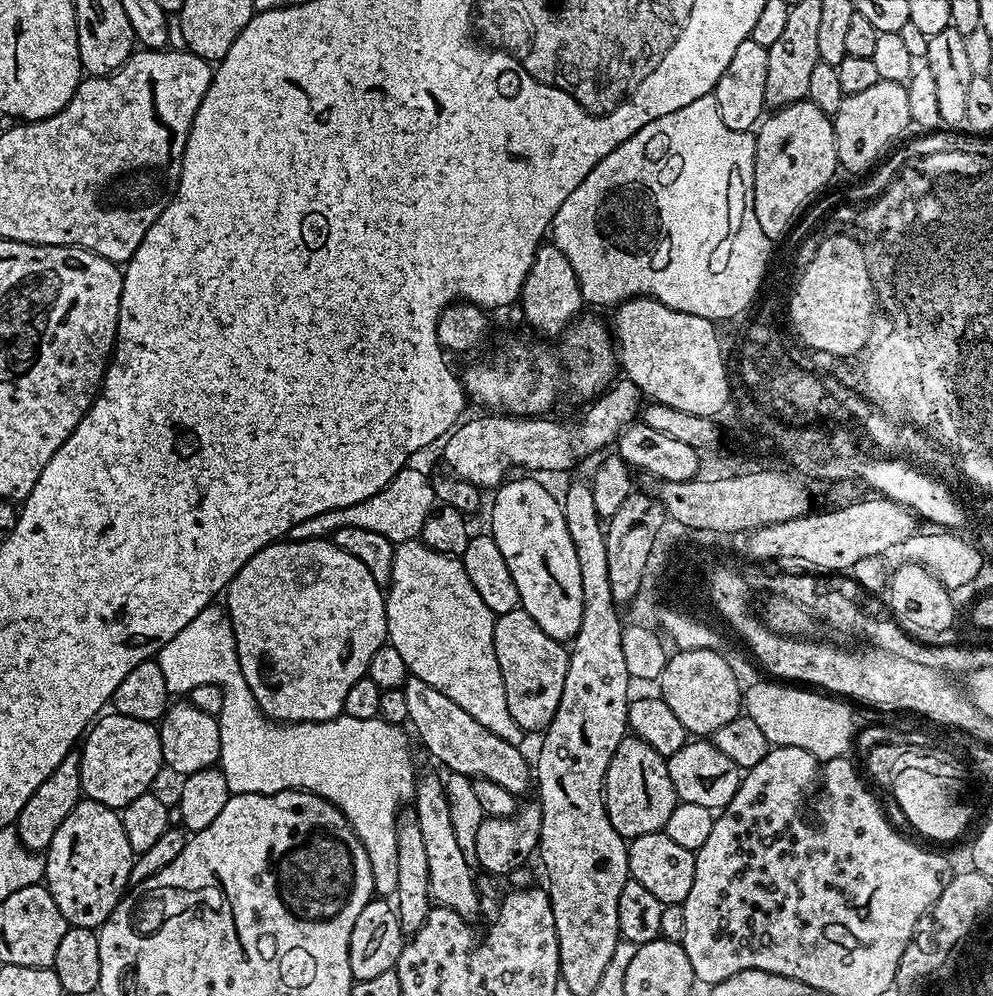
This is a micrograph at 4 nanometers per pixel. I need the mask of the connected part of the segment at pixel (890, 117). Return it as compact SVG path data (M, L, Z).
M880 79L859 94L845 96L842 106L838 106L836 115L832 117L840 168L843 171L860 172L856 174L875 169L889 155L888 147L899 138L900 132L906 131L911 124L908 90L898 82Z

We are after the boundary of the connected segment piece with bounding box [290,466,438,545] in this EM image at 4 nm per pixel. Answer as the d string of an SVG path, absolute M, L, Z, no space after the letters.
M406 466L385 488L378 490L370 498L362 502L354 502L354 506L346 506L338 510L330 510L318 514L314 518L306 518L290 533L293 540L314 540L331 537L340 528L357 528L358 530L374 530L374 534L382 534L382 538L392 541L393 545L404 544L408 540L417 539L423 530L423 523L437 507L438 501L433 488L433 481L424 472L413 466Z

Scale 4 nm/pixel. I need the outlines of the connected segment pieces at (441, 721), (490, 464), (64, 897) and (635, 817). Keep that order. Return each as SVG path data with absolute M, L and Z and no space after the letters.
M409 675L407 677L407 680L403 684L403 689L404 689L404 693L406 694L406 703L407 703L407 708L408 708L408 724L410 725L411 731L414 733L414 736L415 736L414 731L416 731L416 736L418 739L421 740L422 743L424 743L425 750L428 751L429 754L432 755L433 758L436 759L438 763L445 764L445 766L448 767L450 771L457 772L457 774L460 776L468 776L467 778L475 778L477 780L489 780L490 782L496 783L496 785L498 785L498 786L503 786L503 788L506 790L510 790L510 794L514 794L518 798L523 797L523 792L526 791L527 788L530 788L530 785L533 783L534 772L533 772L533 769L530 767L529 757L527 760L527 758L524 757L522 753L520 753L521 749L519 747L517 747L517 745L511 744L510 742L506 742L502 738L498 738L498 734L490 734L490 730L486 730L486 726L482 726L482 722L477 722L476 719L470 718L470 714L466 714L466 710L462 710L462 706L458 706L458 702L453 702L453 700L451 700L450 698L446 698L446 694L442 694L442 690L434 690L434 686L429 686L427 684L427 682L422 682L422 678L418 678L417 676Z
M620 378L617 379L615 383L613 383L607 390L601 392L600 395L597 396L595 400L591 401L591 403L589 403L585 408L588 409L586 409L584 412L584 421L582 421L581 424L555 424L554 421L548 420L552 418L529 418L526 416L509 416L507 414L480 414L484 416L478 417L477 420L465 419L463 423L461 423L459 427L457 427L455 431L453 431L451 435L449 435L447 439L443 441L442 447L444 447L444 460L446 463L448 463L449 468L447 471L451 473L453 477L460 477L463 480L468 480L481 490L487 490L487 488L490 488L489 490L495 489L497 485L499 485L501 481L505 479L506 475L504 475L504 472L510 471L511 468L529 468L527 471L532 474L540 474L536 472L564 472L567 470L567 468L574 467L579 460L584 460L587 458L587 456L594 455L595 452L601 451L600 453L603 453L605 450L611 449L613 445L615 445L616 441L620 438L621 432L623 432L629 424L633 423L633 421L635 421L637 417L641 415L642 393L638 386L634 386L634 382L632 380Z
M81 799L50 842L44 880L48 893L71 927L99 929L129 887L134 853L120 818L121 813L115 808Z
M631 734L614 750L604 779L604 805L614 830L625 838L659 832L666 826L666 818L676 809L674 782L670 782L668 761L646 742Z

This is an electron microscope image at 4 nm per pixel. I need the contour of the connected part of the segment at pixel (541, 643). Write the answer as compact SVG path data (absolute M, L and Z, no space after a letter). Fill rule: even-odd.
M519 607L496 616L494 654L498 654L498 670L502 670L502 686L506 690L506 707L510 709L510 718L514 718L518 727L528 734L536 731L539 733L547 728L558 710L558 702L562 702L562 686L566 686L569 649L561 641L544 633L538 623L534 622L534 618L524 608Z

